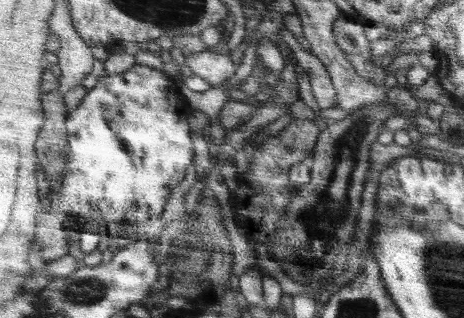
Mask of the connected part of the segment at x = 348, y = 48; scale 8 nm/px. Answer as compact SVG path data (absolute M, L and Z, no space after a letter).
M342 16L334 28L337 43L349 55L369 52L373 41L365 33L366 24L359 24Z

